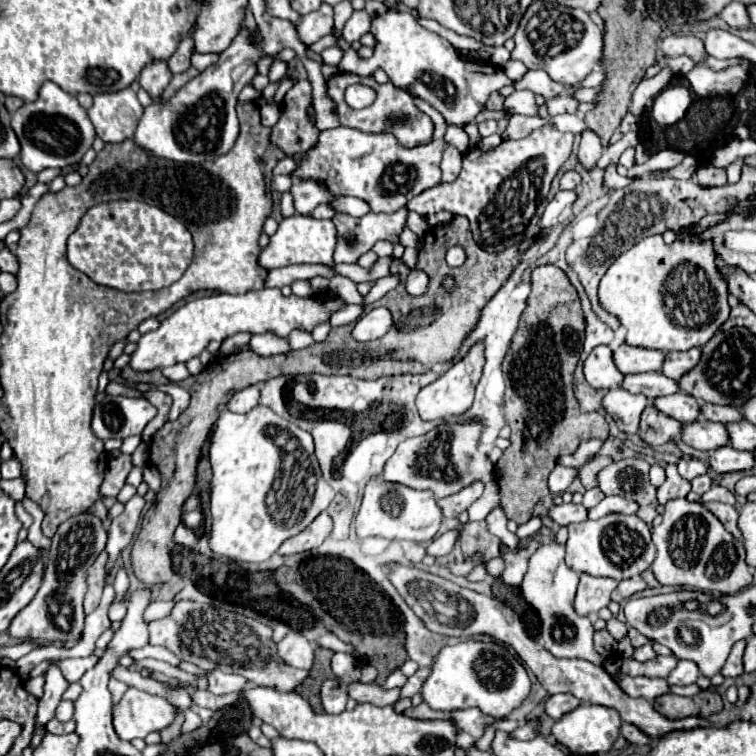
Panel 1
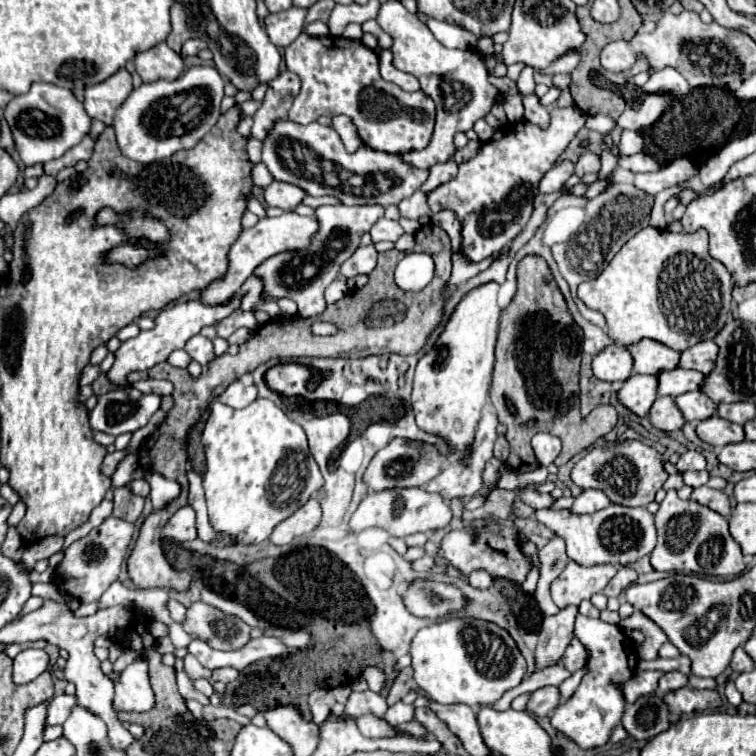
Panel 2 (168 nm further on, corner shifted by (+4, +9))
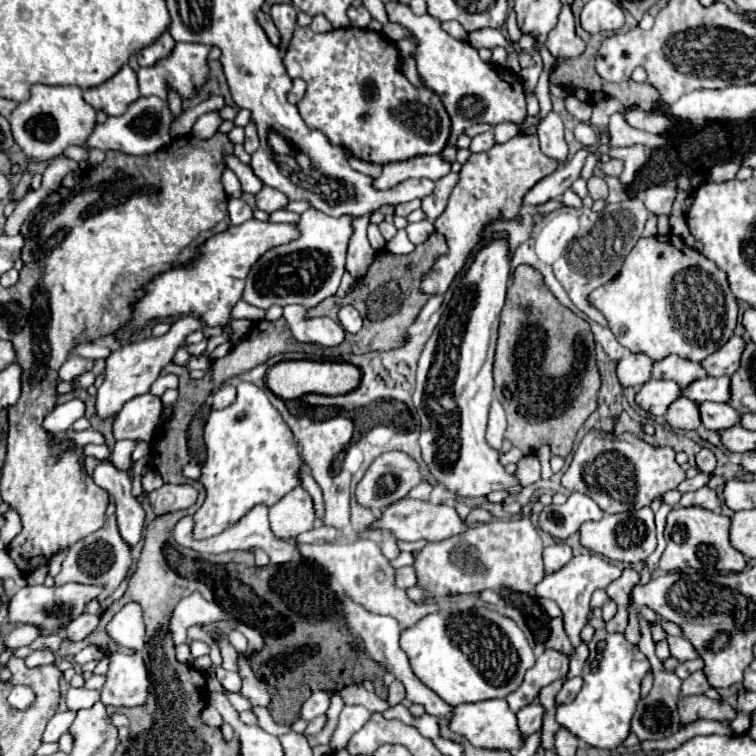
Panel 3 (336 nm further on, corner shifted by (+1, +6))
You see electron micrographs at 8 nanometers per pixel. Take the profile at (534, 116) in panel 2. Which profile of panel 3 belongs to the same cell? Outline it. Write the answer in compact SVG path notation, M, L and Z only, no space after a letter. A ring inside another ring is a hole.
M551 111L541 123L539 123L539 143L541 143L541 151L551 157L551 159L557 159L559 165L563 165L567 161L567 155L569 155L569 147L563 139L563 123L561 123L561 117Z

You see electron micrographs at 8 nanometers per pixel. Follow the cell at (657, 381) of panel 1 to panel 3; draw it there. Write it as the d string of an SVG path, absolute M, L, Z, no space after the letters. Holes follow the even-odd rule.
M705 377L683 389L683 395L693 401L721 401L729 403L731 399L731 379L725 377Z

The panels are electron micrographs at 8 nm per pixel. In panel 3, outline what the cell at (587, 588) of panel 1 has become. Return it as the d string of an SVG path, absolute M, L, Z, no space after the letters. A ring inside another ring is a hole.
M581 553L581 555L575 555L559 571L545 573L543 579L539 581L539 585L535 585L535 595L551 599L561 607L564 628L567 629L567 635L569 635L571 643L577 647L581 643L579 641L579 631L583 629L587 622L587 613L591 611L589 609L591 593L595 589L607 589L607 585L611 581L615 581L619 575L621 575L621 569L617 565L601 559L601 555L597 555L597 553Z

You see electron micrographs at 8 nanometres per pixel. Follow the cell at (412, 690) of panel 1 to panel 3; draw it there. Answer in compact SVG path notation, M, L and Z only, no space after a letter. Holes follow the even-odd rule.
M393 681L393 683L389 685L389 697L387 697L389 705L397 705L397 703L401 703L403 699L405 699L403 683L401 683L401 681Z

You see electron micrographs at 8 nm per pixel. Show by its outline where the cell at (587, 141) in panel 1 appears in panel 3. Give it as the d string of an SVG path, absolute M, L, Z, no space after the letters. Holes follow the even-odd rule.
M593 175L589 181L587 181L587 185L589 185L589 195L597 201L597 199L607 199L607 183L605 183L605 179L603 177L597 177L597 175Z

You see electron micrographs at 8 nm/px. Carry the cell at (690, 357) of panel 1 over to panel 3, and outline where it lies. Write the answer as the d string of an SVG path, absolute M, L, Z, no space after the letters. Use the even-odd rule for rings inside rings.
M731 337L717 353L707 357L701 365L705 371L713 377L719 375L733 375L735 369L739 369L739 357L743 355L743 337Z

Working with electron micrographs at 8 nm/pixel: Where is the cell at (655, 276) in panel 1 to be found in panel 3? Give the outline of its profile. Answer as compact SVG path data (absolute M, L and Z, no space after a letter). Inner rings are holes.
M675 235L639 239L633 251L627 255L619 277L595 289L589 295L589 301L607 317L611 331L623 347L627 347L631 353L645 353L653 361L677 355L681 359L701 363L703 357L719 351L729 341L737 325L737 299L729 289L725 273L721 273L713 261L687 247Z

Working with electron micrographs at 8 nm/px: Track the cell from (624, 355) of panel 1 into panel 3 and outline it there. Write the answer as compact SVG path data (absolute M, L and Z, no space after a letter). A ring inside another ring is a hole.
M675 355L663 361L657 361L653 367L653 379L669 379L681 387L687 387L691 385L691 381L697 381L703 377L707 377L707 371L699 363L693 363Z

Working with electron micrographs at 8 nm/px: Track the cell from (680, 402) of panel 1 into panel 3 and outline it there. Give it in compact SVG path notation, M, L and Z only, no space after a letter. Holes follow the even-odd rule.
M705 401L705 403L701 403L699 411L701 411L703 425L707 429L715 429L715 431L729 429L741 421L741 415L735 409L731 409L731 405L727 405L727 403Z

